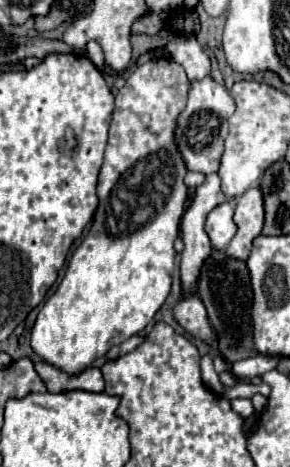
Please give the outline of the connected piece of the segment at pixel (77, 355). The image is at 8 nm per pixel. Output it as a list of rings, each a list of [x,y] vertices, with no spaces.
[[[163,56],[135,68],[125,86],[115,96],[109,144],[97,184],[99,208],[87,238],[73,252],[59,288],[43,304],[31,330],[33,350],[45,362],[67,374],[85,370],[97,358],[105,356],[111,346],[125,342],[133,334],[139,334],[153,320],[155,312],[163,306],[171,290],[171,274],[175,268],[173,242],[179,236],[179,224],[187,210],[189,198],[189,188],[185,186],[187,166],[181,158],[181,152],[177,150],[175,128],[181,110],[185,110],[189,86],[191,82],[185,76],[185,70],[181,70],[181,64],[173,62],[169,56]]]

